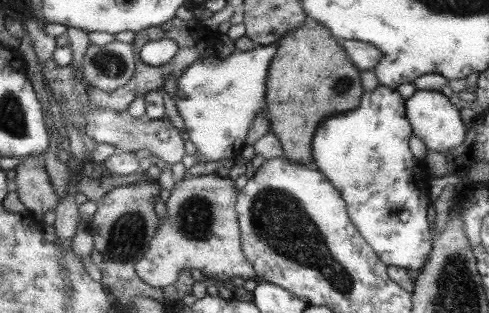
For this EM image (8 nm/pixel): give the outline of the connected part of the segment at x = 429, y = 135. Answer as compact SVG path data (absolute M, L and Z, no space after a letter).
M415 90L406 102L407 119L412 123L415 137L418 137L427 149L445 153L458 146L465 139L467 125L462 122L462 113L453 107L439 90Z

